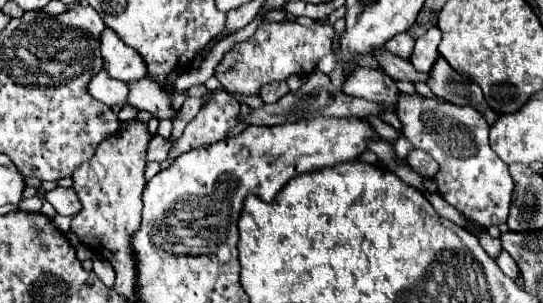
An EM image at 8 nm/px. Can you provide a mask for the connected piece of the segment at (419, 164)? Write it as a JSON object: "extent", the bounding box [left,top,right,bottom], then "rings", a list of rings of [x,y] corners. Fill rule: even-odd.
{"extent":[407,149,439,177],"rings":[[[413,149],[409,155],[407,155],[407,163],[413,171],[417,171],[419,175],[423,177],[433,177],[439,169],[439,165],[435,165],[435,159],[429,157],[429,153],[423,153],[419,149]]]}

